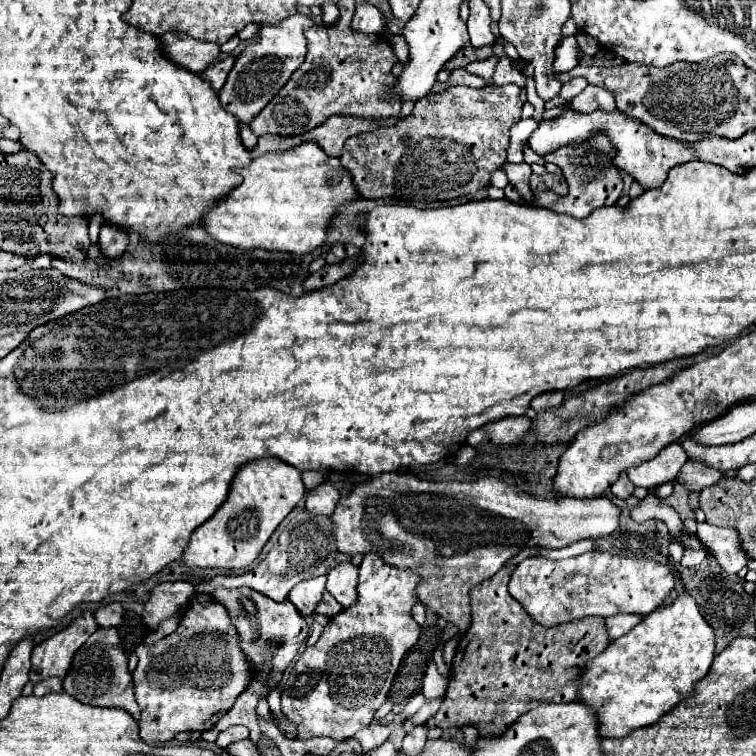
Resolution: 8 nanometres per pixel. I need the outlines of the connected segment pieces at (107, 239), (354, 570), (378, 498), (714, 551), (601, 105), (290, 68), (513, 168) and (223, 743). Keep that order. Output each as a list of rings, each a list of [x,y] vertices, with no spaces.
[[[101,227],[99,247],[107,257],[119,257],[125,253],[129,243],[129,235],[125,231],[117,231],[117,227]]]
[[[345,561],[345,563],[337,565],[327,575],[327,591],[343,607],[353,605],[355,599],[357,599],[357,591],[355,591],[355,587],[357,587],[357,575],[359,575],[359,567],[353,565],[351,561]]]
[[[381,473],[371,481],[357,485],[349,497],[341,497],[331,519],[335,523],[337,549],[347,555],[379,553],[389,565],[399,569],[413,569],[421,575],[417,597],[433,613],[455,623],[465,631],[471,623],[469,591],[491,579],[507,559],[525,547],[567,547],[589,537],[605,537],[617,529],[621,517],[619,505],[611,497],[597,497],[591,501],[579,499],[535,499],[517,487],[507,485],[497,477],[481,477],[477,481],[421,481],[411,473]]]
[[[699,523],[695,535],[727,573],[739,573],[751,561],[745,551],[741,551],[741,539],[737,531],[733,531],[733,527],[715,527],[709,523]]]
[[[587,85],[579,95],[575,95],[571,101],[567,101],[561,107],[569,107],[569,109],[575,109],[575,111],[581,111],[581,113],[591,113],[595,109],[613,111],[615,109],[615,99],[603,87]]]
[[[301,13],[291,15],[289,19],[277,25],[261,25],[257,33],[257,43],[251,41],[241,55],[237,55],[235,65],[219,91],[219,101],[225,111],[235,115],[241,123],[251,123],[255,115],[279,93],[279,89],[289,81],[295,69],[305,61],[305,37],[303,29],[313,27],[315,23]]]
[[[503,163],[501,169],[507,173],[509,183],[521,193],[521,197],[523,197],[525,201],[531,201],[531,199],[533,199],[533,191],[529,189],[531,167],[529,167],[527,163],[519,163],[519,165],[515,165],[515,163]]]
[[[229,727],[229,729],[219,733],[215,743],[217,743],[217,747],[225,749],[229,743],[235,743],[235,741],[241,741],[241,739],[249,739],[249,729],[247,727]]]

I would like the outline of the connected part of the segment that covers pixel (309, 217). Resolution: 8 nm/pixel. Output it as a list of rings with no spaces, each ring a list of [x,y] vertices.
[[[301,143],[289,151],[269,153],[251,161],[249,167],[241,168],[243,183],[237,185],[225,199],[215,203],[203,213],[201,227],[221,243],[243,250],[263,249],[265,251],[287,251],[305,255],[325,241],[325,229],[333,213],[349,199],[357,197],[351,177],[341,167],[337,157],[329,157],[317,143]]]

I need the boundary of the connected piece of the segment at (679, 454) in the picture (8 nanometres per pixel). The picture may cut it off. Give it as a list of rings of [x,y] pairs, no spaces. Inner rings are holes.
[[[671,443],[669,447],[665,447],[653,459],[649,459],[645,463],[639,463],[637,467],[631,467],[627,471],[627,475],[629,475],[633,485],[655,489],[663,483],[675,481],[679,469],[685,463],[687,463],[687,455],[685,455],[683,447],[679,443]]]

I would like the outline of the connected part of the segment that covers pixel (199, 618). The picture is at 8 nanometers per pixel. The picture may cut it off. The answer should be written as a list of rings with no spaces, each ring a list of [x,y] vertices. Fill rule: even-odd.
[[[195,593],[187,605],[185,615],[179,621],[179,627],[171,635],[167,635],[159,643],[153,643],[151,647],[135,649],[139,663],[137,663],[137,669],[133,671],[133,689],[135,689],[135,699],[141,707],[141,721],[139,721],[141,739],[147,745],[151,745],[157,741],[161,743],[171,741],[181,731],[207,731],[215,727],[217,719],[233,707],[237,697],[249,687],[253,679],[257,681],[269,679],[269,671],[271,671],[269,651],[273,651],[273,641],[265,645],[265,659],[263,659],[261,671],[255,671],[247,655],[243,655],[241,651],[241,639],[225,607],[217,603],[213,595]]]

